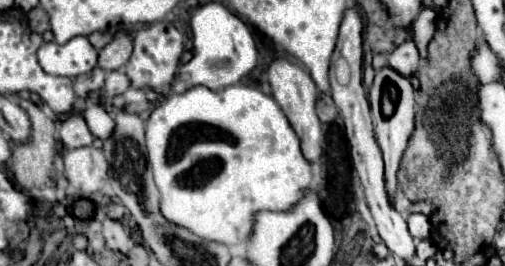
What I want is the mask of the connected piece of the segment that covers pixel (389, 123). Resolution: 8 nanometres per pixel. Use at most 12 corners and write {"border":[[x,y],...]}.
{"border":[[391,67],[375,73],[369,103],[393,199],[415,129],[415,91]]}

